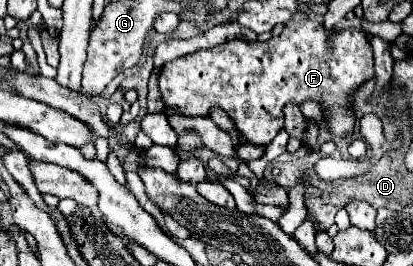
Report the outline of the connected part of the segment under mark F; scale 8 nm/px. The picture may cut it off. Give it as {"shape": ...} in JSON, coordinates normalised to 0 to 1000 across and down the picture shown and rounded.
{"shape":[[[705,71],[705,79],[695,79],[690,102],[700,102],[700,132],[680,124],[676,139],[656,139],[646,162],[564,147],[564,154],[545,154],[545,162],[535,162],[535,169],[521,169],[521,177],[511,177],[511,184],[482,184],[482,192],[472,192],[472,199],[458,199],[458,207],[400,237],[395,259],[390,259],[390,282],[385,282],[385,335],[390,335],[395,387],[400,387],[404,402],[414,402],[424,425],[443,432],[443,440],[506,440],[506,425],[511,425],[516,402],[535,402],[535,410],[559,440],[559,455],[569,462],[574,492],[579,492],[603,538],[613,538],[613,545],[651,545],[651,538],[666,523],[666,508],[685,485],[685,440],[690,440],[690,432],[685,432],[685,402],[690,402],[695,387],[724,395],[724,387],[753,372],[753,380],[768,380],[768,387],[777,395],[777,410],[787,417],[787,432],[792,432],[792,477],[797,477],[797,492],[801,492],[806,508],[816,508],[816,515],[850,515],[850,500],[860,492],[860,425],[855,425],[855,410],[850,410],[850,357],[855,357],[879,312],[889,312],[893,297],[903,297],[903,282],[908,282],[908,267],[903,267],[903,192],[898,192],[898,162],[893,162],[889,132],[884,132],[879,117],[869,117],[869,109],[855,109],[855,102],[850,102],[850,109],[826,109],[826,117],[792,117],[777,86],[768,86],[768,79],[758,79],[758,71]]]}

